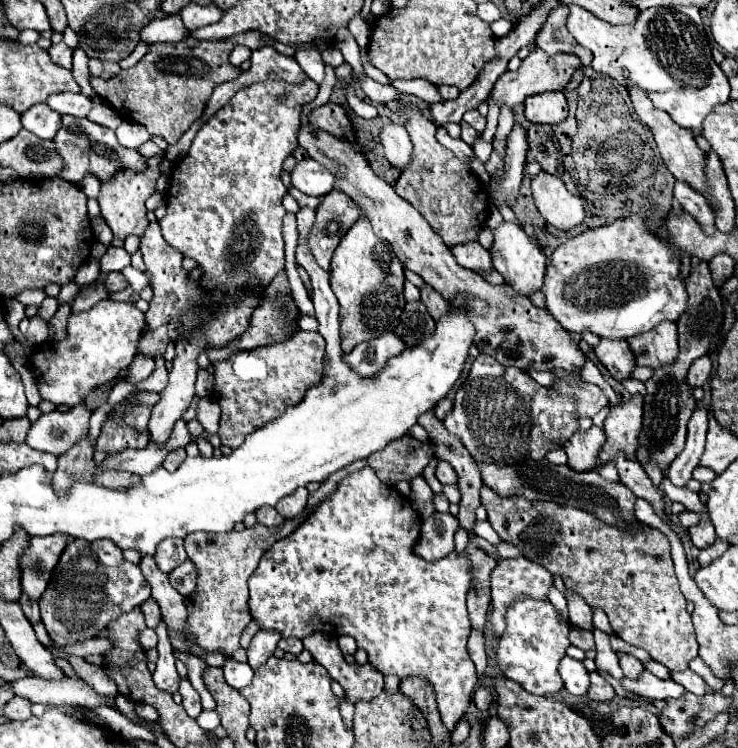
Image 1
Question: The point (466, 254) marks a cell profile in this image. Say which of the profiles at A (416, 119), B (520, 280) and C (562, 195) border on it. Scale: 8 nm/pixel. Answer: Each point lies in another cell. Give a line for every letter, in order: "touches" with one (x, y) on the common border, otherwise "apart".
A: touches (464, 243)
B: touches (491, 259)
C: apart

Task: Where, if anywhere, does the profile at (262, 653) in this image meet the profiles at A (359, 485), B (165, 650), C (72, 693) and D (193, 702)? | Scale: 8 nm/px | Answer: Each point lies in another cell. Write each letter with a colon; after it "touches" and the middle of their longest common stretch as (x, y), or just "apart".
A: touches (272, 631)
B: apart
C: apart
D: apart

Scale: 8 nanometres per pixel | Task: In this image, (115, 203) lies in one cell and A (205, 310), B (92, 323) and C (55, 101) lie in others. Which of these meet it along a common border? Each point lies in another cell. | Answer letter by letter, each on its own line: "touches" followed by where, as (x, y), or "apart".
A: touches (145, 230)
B: apart
C: apart

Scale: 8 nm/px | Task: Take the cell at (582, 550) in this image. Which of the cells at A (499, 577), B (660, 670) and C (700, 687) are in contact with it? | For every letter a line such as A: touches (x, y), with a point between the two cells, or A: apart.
A: touches (538, 564)
B: touches (662, 664)
C: touches (679, 671)

